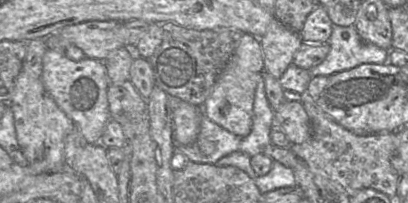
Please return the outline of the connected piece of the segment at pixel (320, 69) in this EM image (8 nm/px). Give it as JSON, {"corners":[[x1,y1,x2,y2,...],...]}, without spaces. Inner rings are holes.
{"corners":[[333,25,328,44,330,52,320,64,310,70,311,78,332,75,366,63,389,64,389,50,365,43,354,25]]}

